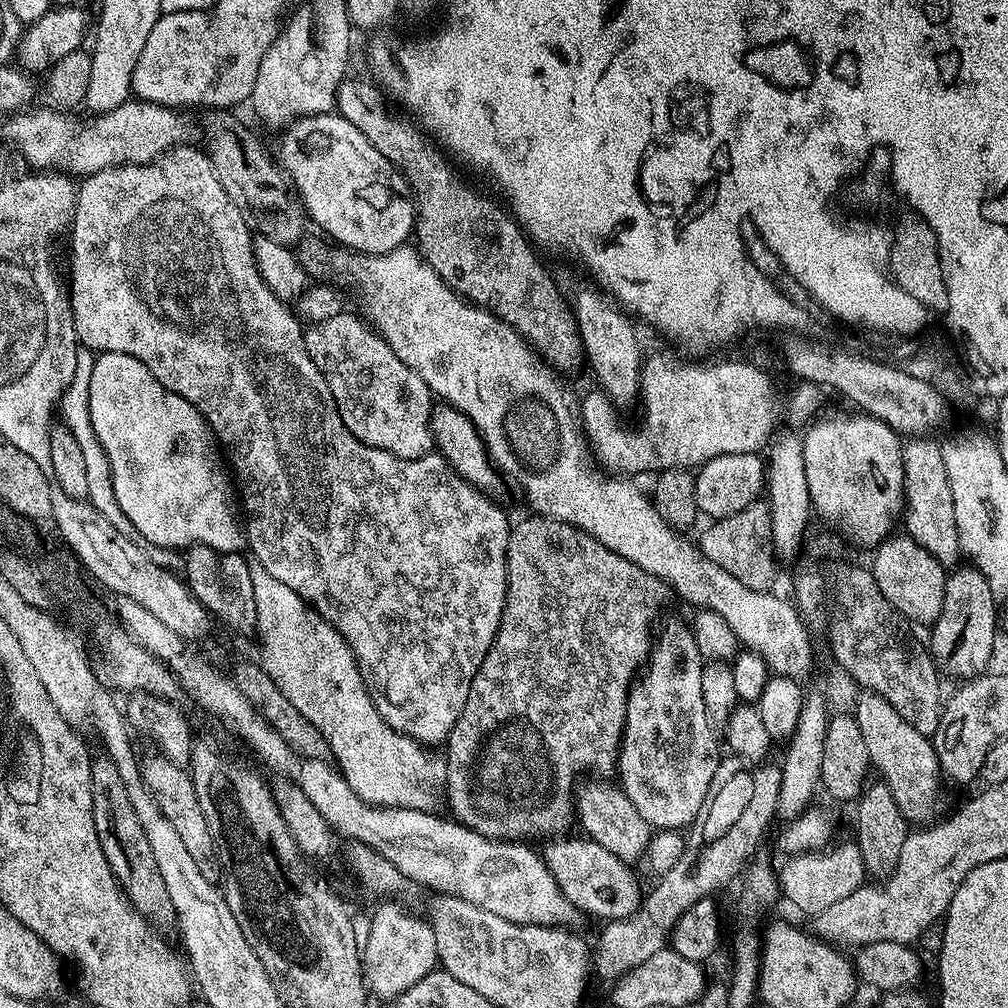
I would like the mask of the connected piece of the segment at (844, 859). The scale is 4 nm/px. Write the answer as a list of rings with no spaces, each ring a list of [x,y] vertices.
[[[854,842],[833,843],[827,850],[804,852],[785,859],[784,869],[779,869],[780,891],[783,899],[789,900],[800,912],[815,914],[834,906],[841,898],[854,894],[865,883],[866,873],[862,854]]]

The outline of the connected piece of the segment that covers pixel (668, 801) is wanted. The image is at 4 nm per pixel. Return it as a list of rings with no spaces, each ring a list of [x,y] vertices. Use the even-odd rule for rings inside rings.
[[[680,620],[662,624],[655,633],[647,664],[628,691],[624,737],[620,739],[618,757],[618,784],[653,829],[684,830],[695,821],[702,802],[706,802],[706,790],[710,790],[714,770],[718,770],[722,759],[722,744],[702,702],[702,670],[706,661],[694,642],[692,629]]]

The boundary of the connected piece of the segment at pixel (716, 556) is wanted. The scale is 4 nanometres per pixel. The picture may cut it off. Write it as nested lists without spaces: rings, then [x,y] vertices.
[[[757,502],[746,506],[746,510],[730,518],[709,523],[709,528],[698,539],[698,547],[706,558],[710,558],[710,562],[718,562],[726,574],[734,574],[734,578],[755,582],[760,586],[772,586],[776,580],[778,557],[776,548],[772,545],[770,516],[767,503]]]

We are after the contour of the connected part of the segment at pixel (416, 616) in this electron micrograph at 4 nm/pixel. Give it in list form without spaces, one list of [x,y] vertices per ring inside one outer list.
[[[192,146],[171,148],[169,152],[165,152],[159,160],[151,164],[120,164],[117,168],[107,168],[101,172],[95,172],[94,175],[85,176],[79,181],[76,193],[76,208],[70,215],[70,233],[72,232],[72,288],[70,284],[70,299],[72,301],[72,317],[74,318],[74,326],[76,327],[76,339],[81,345],[92,349],[96,354],[117,352],[118,354],[130,354],[130,358],[138,358],[138,362],[142,362],[142,366],[146,366],[146,370],[150,370],[150,374],[154,374],[154,378],[158,378],[158,382],[162,382],[162,386],[166,386],[174,394],[186,398],[186,402],[190,402],[198,409],[212,428],[212,433],[216,435],[223,455],[226,457],[227,463],[234,473],[234,480],[238,485],[238,496],[242,501],[242,512],[246,517],[246,544],[249,549],[252,547],[252,552],[256,555],[254,557],[255,563],[260,564],[266,570],[270,570],[270,574],[274,574],[274,578],[278,578],[278,582],[286,582],[286,586],[290,586],[290,590],[294,590],[294,594],[302,597],[320,615],[321,620],[328,622],[348,643],[356,659],[356,664],[360,667],[364,685],[368,688],[368,693],[378,710],[378,714],[382,714],[384,721],[394,731],[406,734],[410,738],[417,740],[419,744],[425,746],[443,745],[447,741],[450,730],[454,730],[454,722],[458,722],[458,718],[466,706],[466,698],[470,694],[470,686],[472,685],[474,674],[482,666],[482,662],[490,650],[490,646],[498,634],[498,626],[502,622],[502,610],[504,609],[504,599],[506,598],[506,590],[508,589],[506,558],[508,557],[510,519],[508,520],[507,514],[496,505],[496,502],[485,496],[483,492],[476,491],[471,484],[467,484],[448,465],[448,461],[443,456],[439,454],[427,454],[418,457],[416,460],[407,460],[393,453],[388,453],[386,450],[363,444],[362,441],[359,441],[346,428],[336,409],[334,396],[330,392],[330,387],[326,384],[326,378],[319,372],[307,353],[306,346],[304,345],[305,329],[302,327],[301,321],[289,308],[289,305],[281,300],[279,296],[276,296],[274,290],[270,290],[270,286],[266,286],[266,282],[258,270],[256,259],[252,253],[254,233],[249,228],[247,222],[244,221],[243,212],[241,212],[238,206],[234,206],[234,202],[230,202],[230,194],[226,194],[226,190],[222,190],[222,182],[218,182],[218,174],[214,174],[214,166],[210,162],[207,151],[200,149],[199,152],[196,148],[188,147]]]

